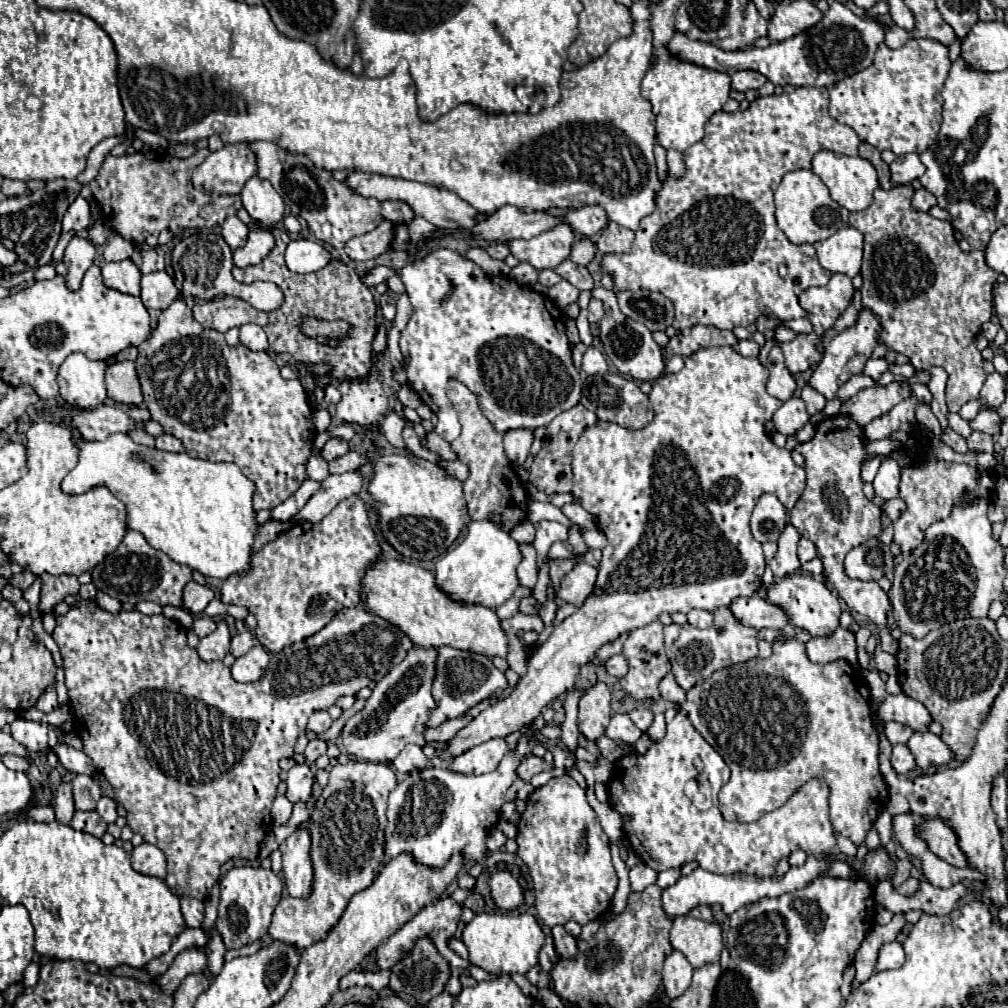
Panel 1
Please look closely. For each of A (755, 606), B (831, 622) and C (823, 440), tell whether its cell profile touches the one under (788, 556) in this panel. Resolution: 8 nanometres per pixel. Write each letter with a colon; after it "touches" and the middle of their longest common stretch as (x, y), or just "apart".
A: apart
B: touches (787, 575)
C: touches (795, 527)

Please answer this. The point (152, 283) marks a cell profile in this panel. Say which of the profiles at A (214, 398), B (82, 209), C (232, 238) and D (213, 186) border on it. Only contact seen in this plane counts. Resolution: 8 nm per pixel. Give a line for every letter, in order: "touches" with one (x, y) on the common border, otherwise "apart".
A: touches (170, 303)
B: apart
C: apart
D: apart

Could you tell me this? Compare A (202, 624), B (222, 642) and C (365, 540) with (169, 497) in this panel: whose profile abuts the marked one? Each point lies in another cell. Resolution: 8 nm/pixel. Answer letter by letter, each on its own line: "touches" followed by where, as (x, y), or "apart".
A: apart
B: apart
C: touches (240, 571)

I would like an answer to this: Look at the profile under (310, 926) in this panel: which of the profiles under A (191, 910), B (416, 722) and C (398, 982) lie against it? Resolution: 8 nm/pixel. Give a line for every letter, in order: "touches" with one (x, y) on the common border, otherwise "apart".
A: apart
B: touches (369, 761)
C: apart

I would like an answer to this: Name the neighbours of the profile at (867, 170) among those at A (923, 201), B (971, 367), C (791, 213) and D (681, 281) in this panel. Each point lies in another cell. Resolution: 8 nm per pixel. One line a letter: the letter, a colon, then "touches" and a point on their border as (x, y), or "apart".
A: apart
B: touches (868, 205)
C: touches (829, 191)
D: touches (831, 151)

